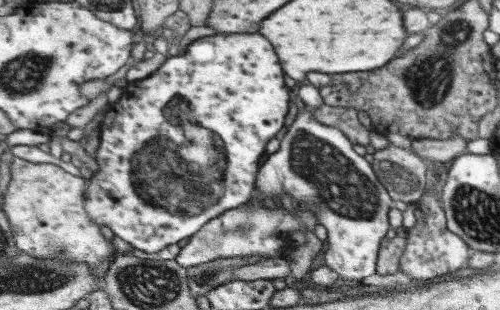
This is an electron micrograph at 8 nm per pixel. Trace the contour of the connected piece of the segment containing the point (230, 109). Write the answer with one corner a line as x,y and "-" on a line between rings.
218,32
217,35
196,39
187,47
183,55
175,51
171,52
171,57
150,77
128,84
123,99
112,105
110,114
107,114
101,123
101,143
96,157
100,171
93,174
92,180
88,180
88,214
102,228
112,228
118,237
130,243
134,248
150,254
159,254
186,238
192,239
214,218
222,216
233,208
242,208
246,202
250,203
254,200
254,190
257,190
256,180
262,168
262,158
268,152
268,144
286,126
286,118
290,114
290,101
292,101
290,92
292,89
289,83
286,83
286,72
280,62
280,56
264,34
222,34

